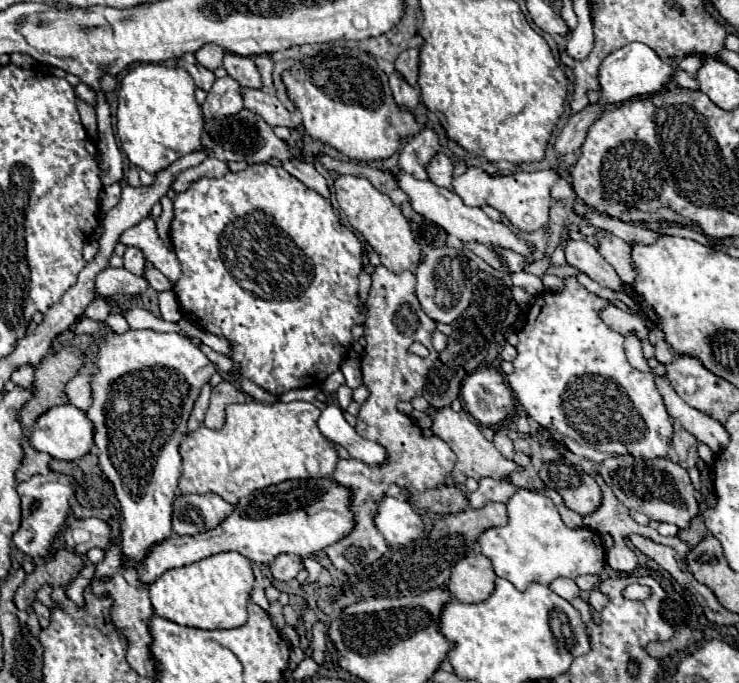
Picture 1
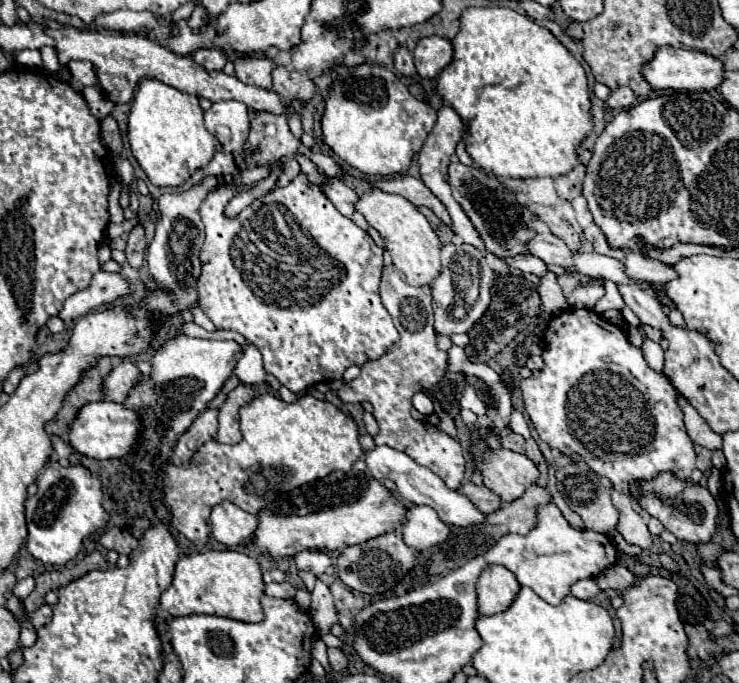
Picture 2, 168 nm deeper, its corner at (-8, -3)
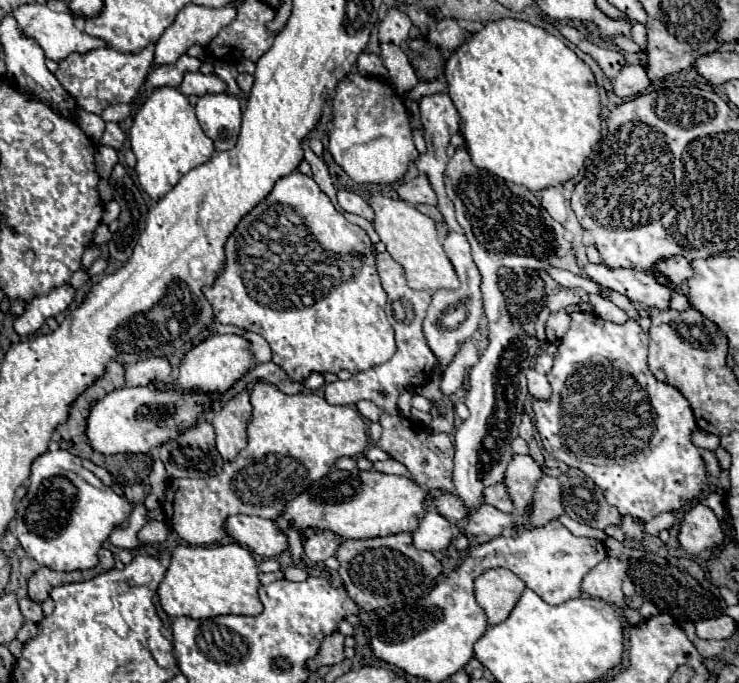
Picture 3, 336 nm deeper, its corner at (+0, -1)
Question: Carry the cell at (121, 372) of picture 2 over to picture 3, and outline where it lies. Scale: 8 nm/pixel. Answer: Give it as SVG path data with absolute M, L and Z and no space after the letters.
M145 359L125 365L125 381L129 387L141 387L155 381L165 381L171 375L171 365L165 359Z

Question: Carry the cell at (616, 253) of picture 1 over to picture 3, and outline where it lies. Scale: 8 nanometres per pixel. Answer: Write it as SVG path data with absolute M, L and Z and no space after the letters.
M669 257L669 259L661 259L653 265L653 271L665 275L673 285L681 287L693 273L689 269L689 261L685 257Z

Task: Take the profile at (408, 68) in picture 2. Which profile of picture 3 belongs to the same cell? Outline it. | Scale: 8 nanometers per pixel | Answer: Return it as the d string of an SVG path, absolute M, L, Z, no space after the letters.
M391 9L387 17L379 25L379 43L393 43L393 45L405 45L409 41L411 21L407 15L403 15L397 9Z

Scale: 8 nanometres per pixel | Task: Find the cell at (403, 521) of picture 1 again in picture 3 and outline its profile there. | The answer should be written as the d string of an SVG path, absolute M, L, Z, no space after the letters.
M429 509L419 521L419 527L411 535L413 535L413 545L417 549L443 551L453 541L453 527L435 509Z

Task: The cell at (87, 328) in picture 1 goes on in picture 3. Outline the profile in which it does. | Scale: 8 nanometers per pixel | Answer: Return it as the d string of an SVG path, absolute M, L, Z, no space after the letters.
M247 331L247 333L241 333L241 337L249 341L251 353L253 353L253 357L255 357L255 361L257 361L257 363L271 361L271 349L269 349L269 343L267 343L261 335Z

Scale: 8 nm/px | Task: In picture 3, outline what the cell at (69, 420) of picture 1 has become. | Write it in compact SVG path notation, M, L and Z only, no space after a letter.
M123 387L97 399L87 415L85 435L89 445L103 455L117 453L147 453L149 449L171 441L177 433L207 413L213 403L213 395L179 393L151 387Z

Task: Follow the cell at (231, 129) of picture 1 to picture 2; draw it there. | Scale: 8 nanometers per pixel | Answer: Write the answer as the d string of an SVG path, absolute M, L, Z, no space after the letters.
M329 179L323 187L323 193L331 199L331 203L337 207L337 211L341 211L345 217L351 217L355 211L355 203L359 199L359 195L347 187L345 183L341 183L339 179Z

